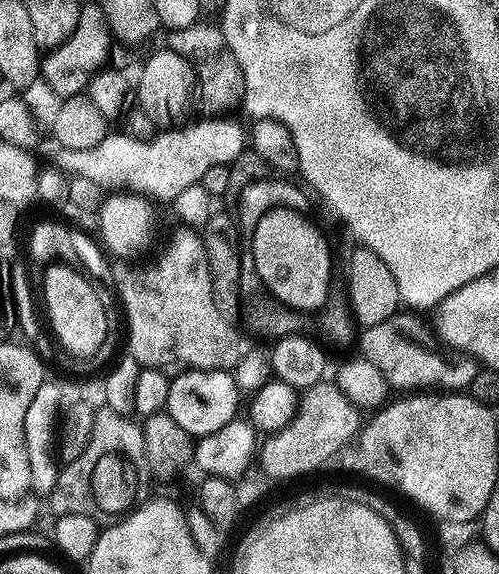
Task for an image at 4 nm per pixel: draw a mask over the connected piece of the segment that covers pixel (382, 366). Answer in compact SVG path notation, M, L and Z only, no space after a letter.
M392 318L385 322L377 322L377 326L362 329L357 336L358 351L366 360L373 362L381 374L385 374L388 385L392 389L400 388L403 394L411 394L416 390L467 390L470 389L473 378L477 378L480 363L474 356L466 355L458 350L445 351L442 343L434 339L419 341L403 324L398 324L398 319Z

